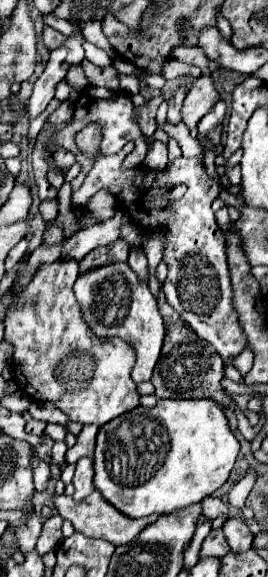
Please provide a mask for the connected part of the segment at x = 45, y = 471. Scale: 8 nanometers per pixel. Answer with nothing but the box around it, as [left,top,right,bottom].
[32,455,50,493]

